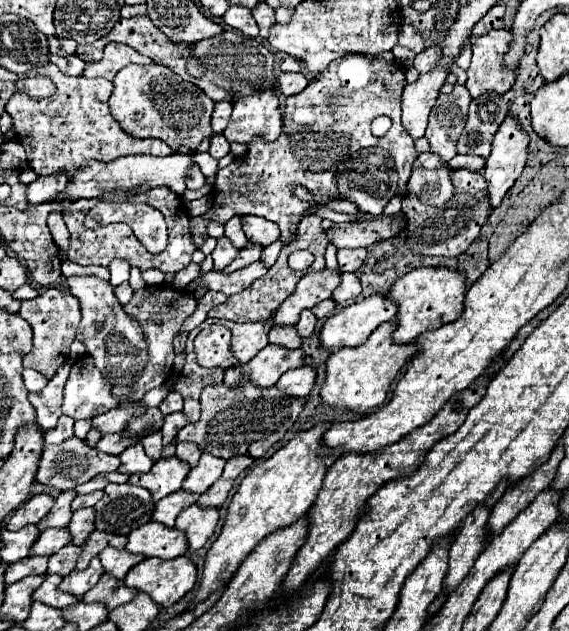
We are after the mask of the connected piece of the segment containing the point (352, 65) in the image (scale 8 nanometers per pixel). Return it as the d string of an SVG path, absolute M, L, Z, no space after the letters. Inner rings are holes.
M349 55L349 57L341 57L341 59L333 61L327 69L317 73L301 93L287 97L285 111L283 111L281 135L271 143L265 141L263 137L253 137L253 141L249 143L249 149L243 157L235 157L233 163L229 163L225 169L217 171L217 179L215 179L213 193L211 193L213 209L209 209L201 217L193 217L189 223L189 231L193 237L195 249L201 249L203 241L207 239L207 223L209 221L217 221L217 223L225 225L231 217L245 215L245 213L259 215L259 217L265 217L265 219L277 223L281 229L283 245L289 245L297 235L297 225L303 219L303 215L307 215L309 211L315 213L321 205L327 205L327 201L331 201L331 199L341 199L341 195L337 191L335 173L339 171L339 163L349 159L349 155L353 155L357 151L357 147L377 145L377 147L387 149L391 153L391 157L395 159L395 167L397 167L397 175L399 175L399 195L405 195L407 183L411 177L411 167L413 167L415 159L419 157L419 153L413 145L411 135L401 125L401 89L407 83L403 71L405 71L405 67L399 63L373 61L371 55ZM379 115L387 115L393 125L387 131L387 135L373 137L371 121ZM297 185L305 187L313 195L313 199L311 201L299 199L295 195Z

